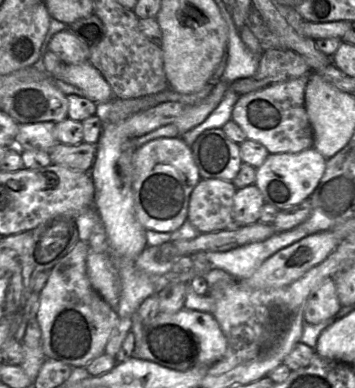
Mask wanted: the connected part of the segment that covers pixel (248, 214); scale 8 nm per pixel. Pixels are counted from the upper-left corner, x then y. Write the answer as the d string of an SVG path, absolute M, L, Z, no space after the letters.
M255 185L237 189L233 198L234 224L247 226L259 222L264 204L263 196Z

